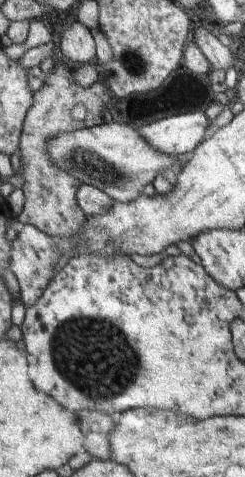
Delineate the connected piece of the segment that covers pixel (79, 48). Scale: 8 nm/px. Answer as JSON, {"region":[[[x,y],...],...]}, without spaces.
{"region":[[[72,21],[62,32],[60,42],[61,53],[70,61],[80,65],[97,61],[96,41],[90,29],[79,21]]]}

